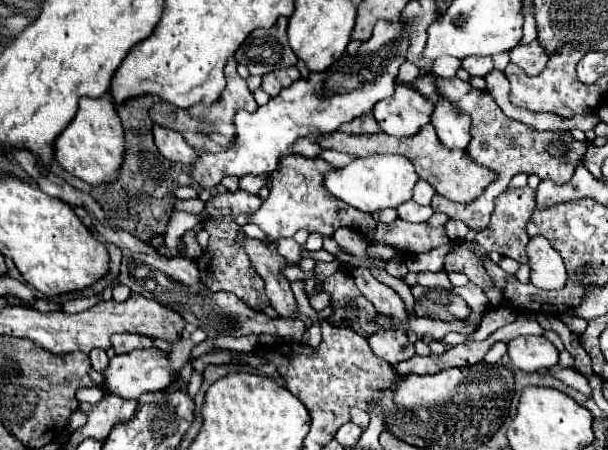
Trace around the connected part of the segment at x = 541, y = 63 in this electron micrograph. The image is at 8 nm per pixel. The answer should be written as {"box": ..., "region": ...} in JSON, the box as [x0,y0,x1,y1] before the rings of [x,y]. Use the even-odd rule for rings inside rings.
{"box":[509,41,547,75],"region":[[[537,41],[529,45],[519,43],[509,51],[509,55],[511,55],[511,63],[519,65],[527,75],[539,75],[547,65],[547,55]]]}

